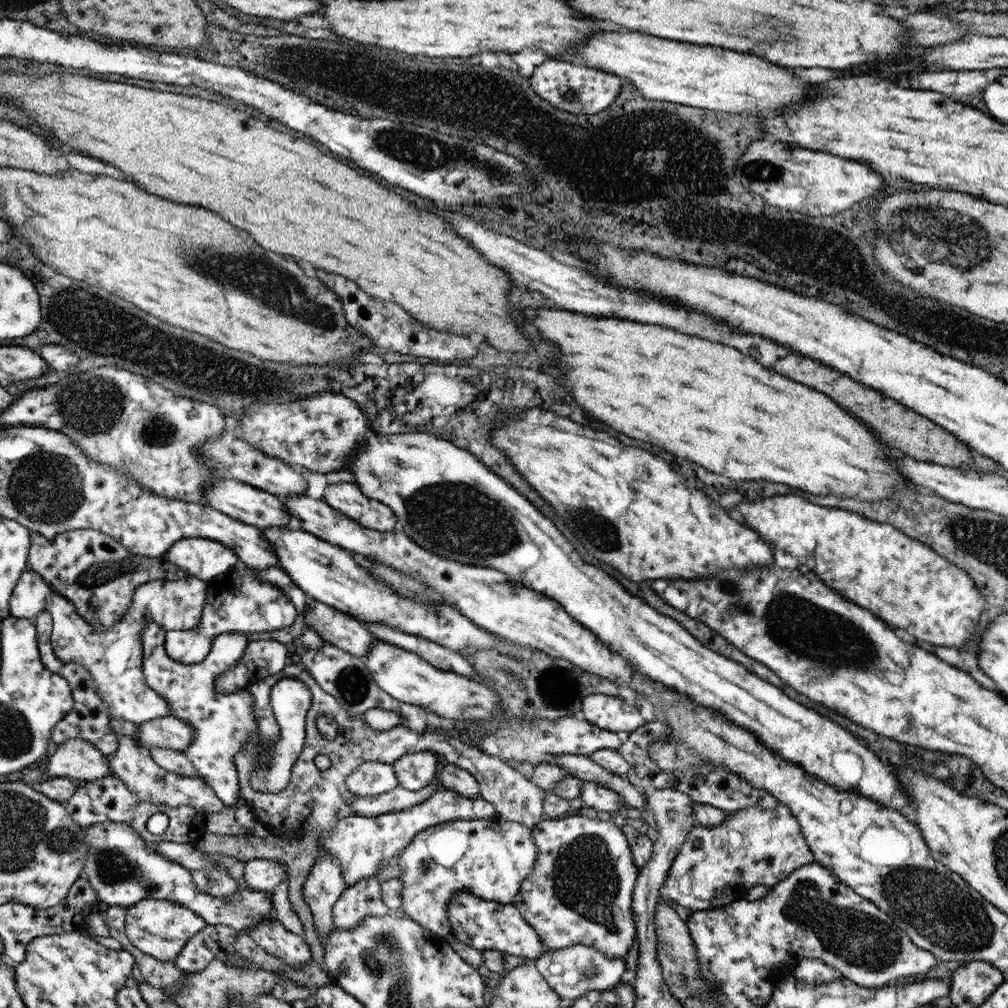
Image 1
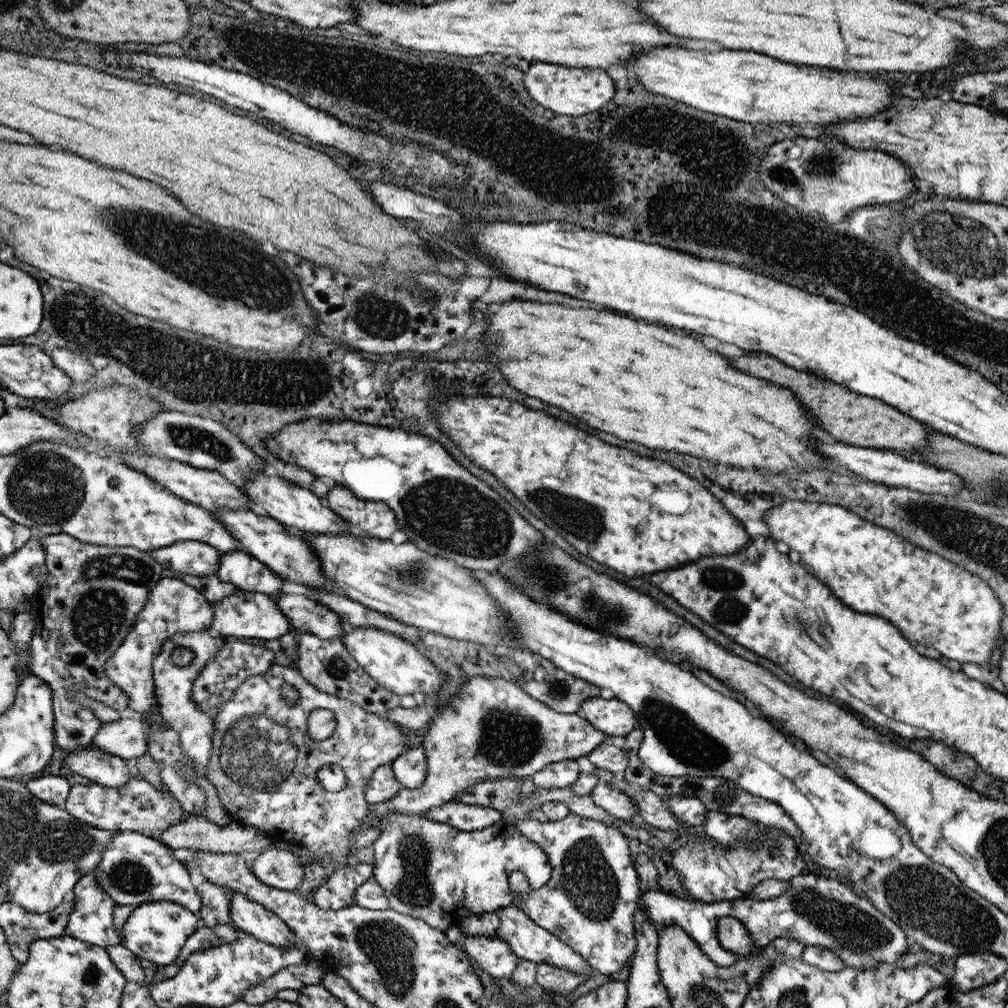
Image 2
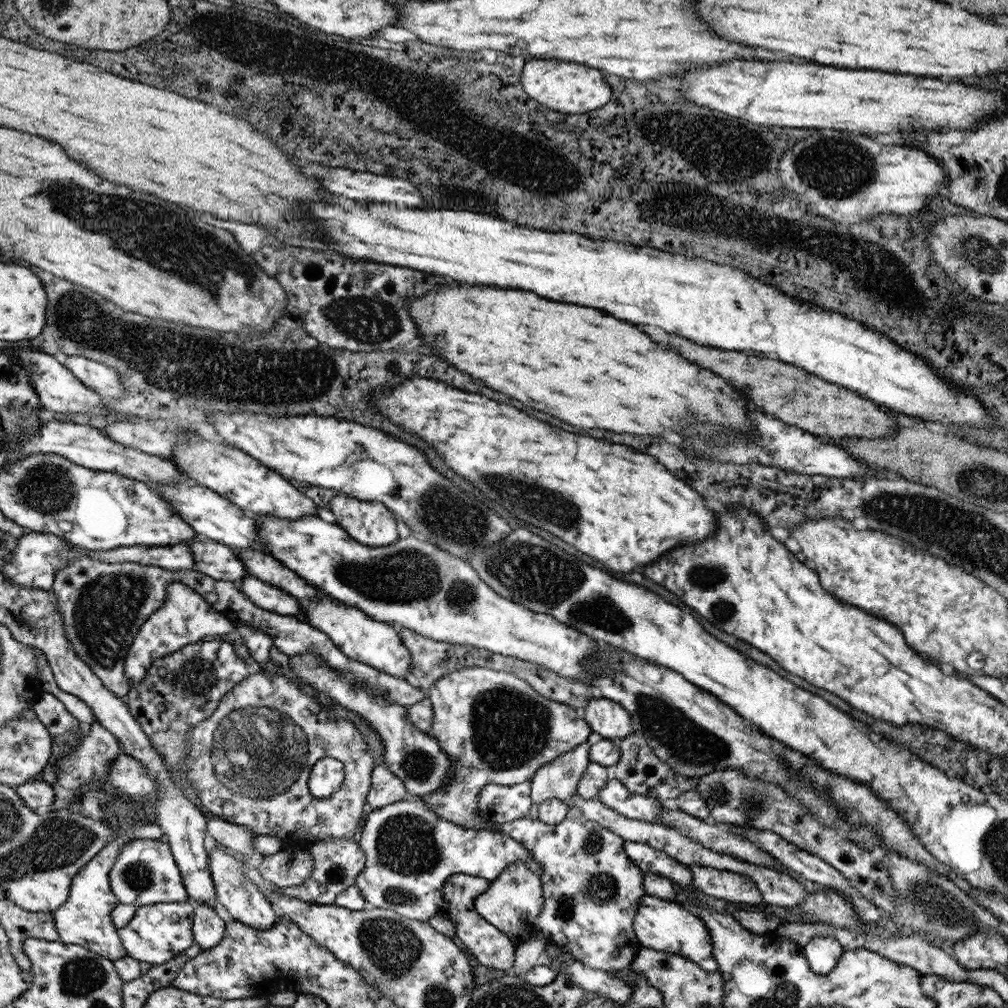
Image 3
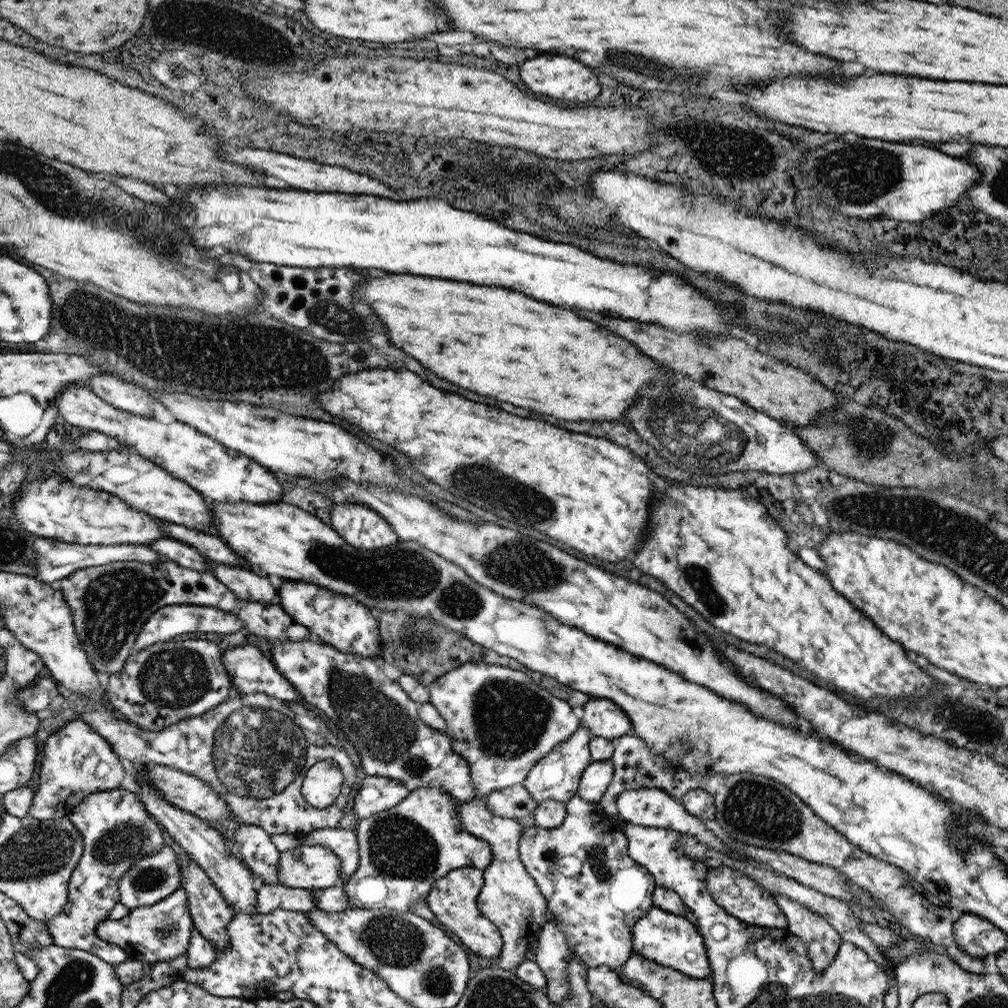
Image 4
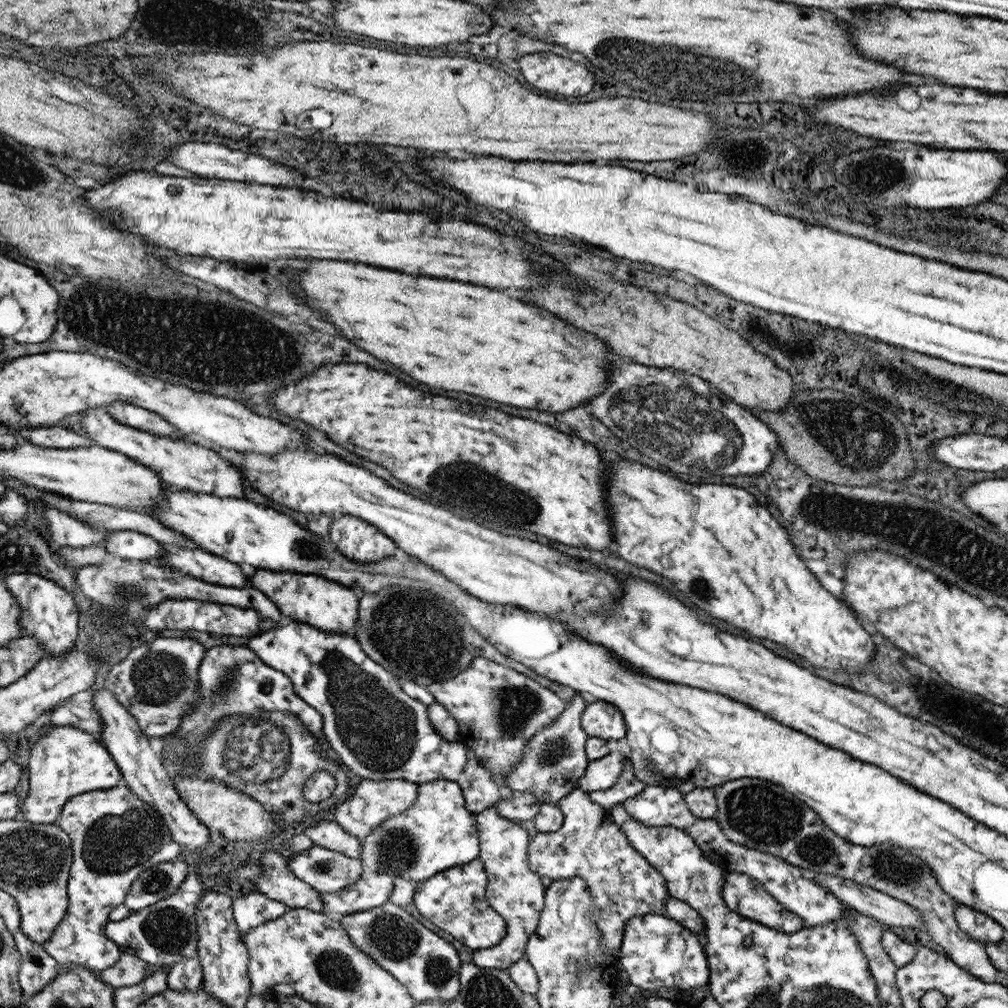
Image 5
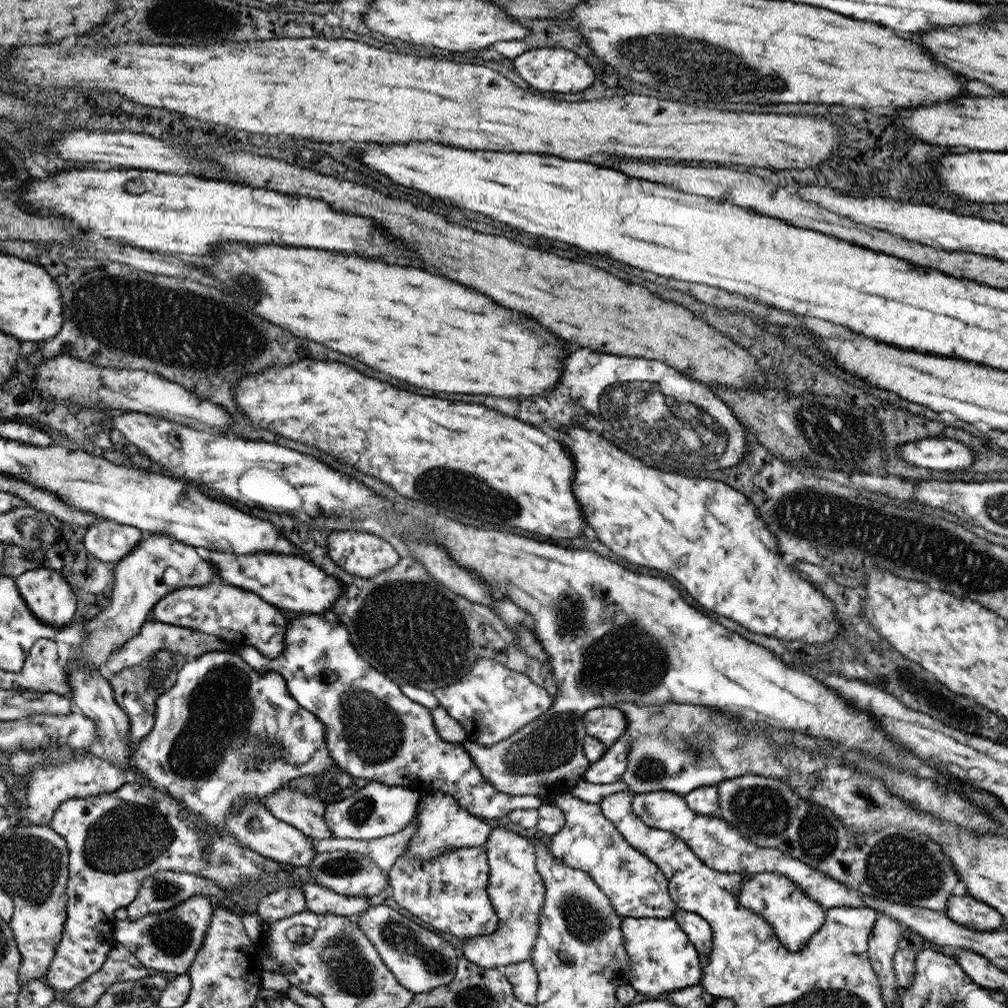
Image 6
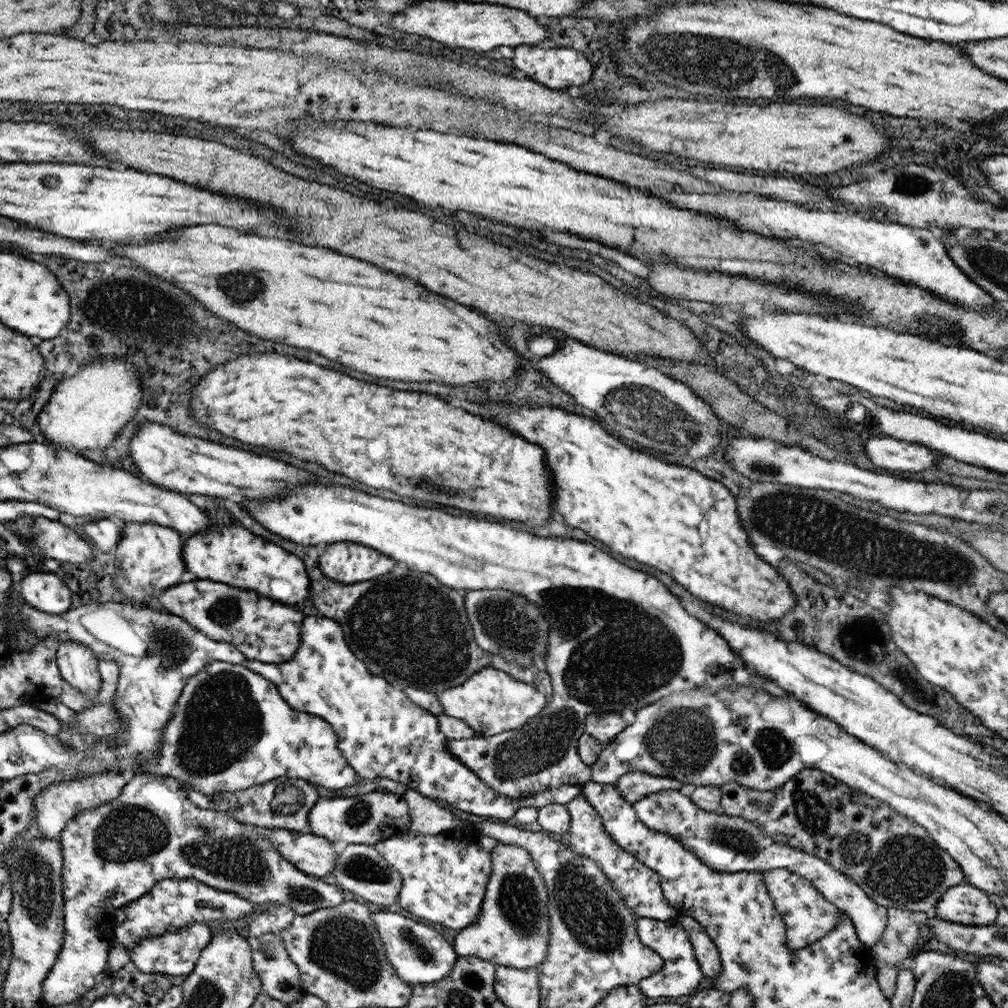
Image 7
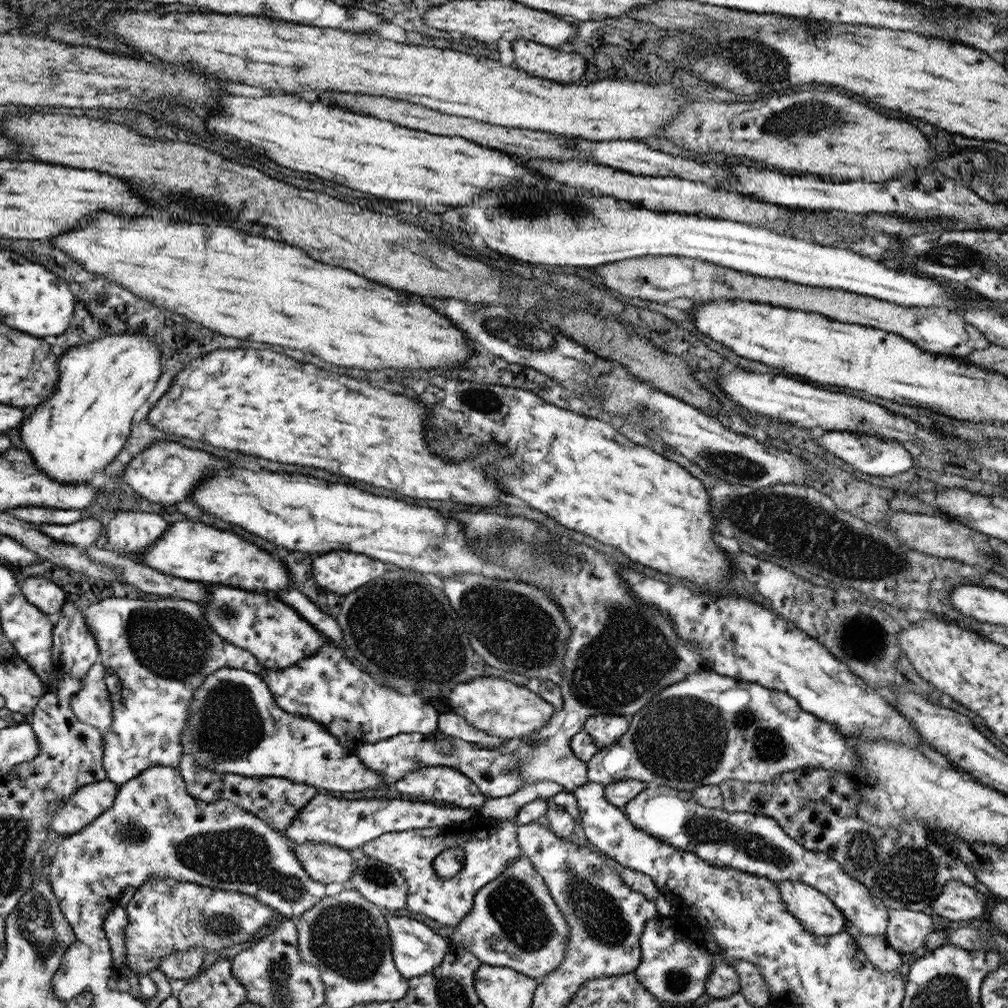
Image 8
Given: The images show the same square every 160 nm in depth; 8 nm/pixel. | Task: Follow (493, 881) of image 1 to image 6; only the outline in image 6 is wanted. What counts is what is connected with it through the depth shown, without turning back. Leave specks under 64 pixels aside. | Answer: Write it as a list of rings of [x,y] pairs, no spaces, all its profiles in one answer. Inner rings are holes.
[[[126,782],[115,792],[85,798],[70,798],[57,808],[48,826],[53,832],[60,834],[67,844],[68,851],[65,922],[54,959],[48,967],[47,974],[42,977],[44,983],[54,992],[54,996],[71,991],[100,970],[108,953],[115,946],[114,932],[101,932],[103,922],[111,926],[113,912],[118,908],[125,909],[138,895],[141,882],[158,871],[192,873],[197,877],[215,881],[217,887],[224,888],[234,888],[239,886],[239,883],[249,887],[253,887],[255,883],[255,889],[260,892],[280,886],[297,887],[302,890],[307,910],[315,913],[333,913],[353,918],[369,908],[366,903],[366,899],[369,899],[367,896],[342,896],[317,884],[309,882],[297,884],[287,880],[285,872],[279,868],[279,863],[243,848],[227,831],[217,838],[211,836],[201,838],[197,828],[203,827],[203,822],[199,820],[199,816],[191,816],[189,809],[185,808],[181,801],[175,800],[168,795],[168,792],[156,789],[153,785]],[[437,790],[422,795],[419,813],[416,813],[415,835],[411,837],[409,845],[401,855],[417,857],[427,860],[439,856],[444,852],[451,852],[453,848],[477,848],[488,840],[490,826],[484,824],[481,819],[473,817],[465,809],[457,805],[456,800]]]

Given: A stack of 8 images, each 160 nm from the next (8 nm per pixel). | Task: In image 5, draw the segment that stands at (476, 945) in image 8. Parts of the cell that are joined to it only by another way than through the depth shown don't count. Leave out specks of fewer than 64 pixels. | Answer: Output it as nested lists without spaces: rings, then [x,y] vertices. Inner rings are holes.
[[[481,810],[481,813],[473,815],[473,820],[475,820],[477,836],[480,840],[478,857],[483,861],[487,873],[485,900],[503,917],[507,925],[507,934],[499,944],[473,951],[471,961],[481,968],[505,970],[517,960],[524,958],[528,940],[539,926],[540,912],[544,906],[544,892],[547,887],[544,880],[528,867],[530,837],[523,828],[515,822],[499,817],[495,810]]]

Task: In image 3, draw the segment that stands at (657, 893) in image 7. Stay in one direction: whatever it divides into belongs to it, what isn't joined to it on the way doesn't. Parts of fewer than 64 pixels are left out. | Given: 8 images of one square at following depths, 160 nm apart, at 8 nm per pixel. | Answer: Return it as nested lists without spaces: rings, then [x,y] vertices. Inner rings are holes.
[[[568,808],[568,815],[555,826],[545,826],[537,820],[514,819],[499,824],[499,832],[513,838],[532,854],[535,862],[541,864],[540,887],[543,889],[544,904],[537,918],[539,931],[557,944],[559,949],[569,953],[579,962],[592,969],[613,973],[628,968],[633,955],[643,950],[634,935],[632,920],[640,898],[646,895],[643,887],[643,873],[627,858],[623,851],[624,841],[605,827],[589,821],[579,808]]]

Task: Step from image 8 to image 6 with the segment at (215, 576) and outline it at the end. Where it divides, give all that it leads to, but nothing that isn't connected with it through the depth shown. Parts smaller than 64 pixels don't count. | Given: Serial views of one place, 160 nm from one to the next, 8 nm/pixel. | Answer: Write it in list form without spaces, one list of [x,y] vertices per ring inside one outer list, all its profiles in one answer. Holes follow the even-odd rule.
[[[205,550],[205,559],[216,568],[219,578],[234,587],[256,593],[261,600],[280,610],[293,611],[297,614],[321,615],[330,617],[333,601],[338,599],[341,585],[323,569],[301,557],[283,553],[237,553]]]

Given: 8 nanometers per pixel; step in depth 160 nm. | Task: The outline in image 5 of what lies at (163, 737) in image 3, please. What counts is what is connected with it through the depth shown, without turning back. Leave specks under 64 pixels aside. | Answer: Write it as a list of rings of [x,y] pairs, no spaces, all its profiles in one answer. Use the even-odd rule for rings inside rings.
[[[156,637],[132,648],[125,658],[108,667],[100,679],[106,689],[121,692],[121,704],[125,704],[125,708],[137,702],[140,731],[156,740],[173,733],[180,724],[181,715],[194,703],[204,650],[199,643],[187,637]],[[134,692],[137,692],[137,696]]]

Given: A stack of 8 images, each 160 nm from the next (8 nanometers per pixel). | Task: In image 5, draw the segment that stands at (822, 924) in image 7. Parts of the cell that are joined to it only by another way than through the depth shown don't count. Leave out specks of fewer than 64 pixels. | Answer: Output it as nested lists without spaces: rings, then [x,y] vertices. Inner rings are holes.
[[[727,873],[721,898],[732,911],[785,935],[804,927],[801,918],[783,909],[763,887],[746,875]]]

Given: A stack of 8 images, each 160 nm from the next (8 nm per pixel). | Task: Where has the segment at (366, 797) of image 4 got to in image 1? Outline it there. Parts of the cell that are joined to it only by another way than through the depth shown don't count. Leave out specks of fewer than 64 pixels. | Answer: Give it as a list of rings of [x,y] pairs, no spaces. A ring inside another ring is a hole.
[[[364,762],[344,778],[345,788],[356,796],[384,794],[399,786],[395,769],[385,762]]]

